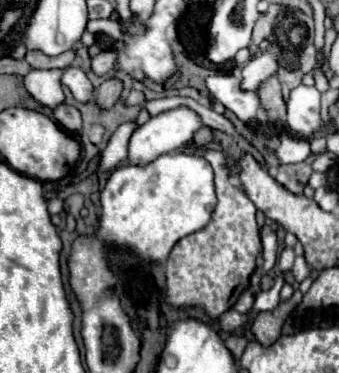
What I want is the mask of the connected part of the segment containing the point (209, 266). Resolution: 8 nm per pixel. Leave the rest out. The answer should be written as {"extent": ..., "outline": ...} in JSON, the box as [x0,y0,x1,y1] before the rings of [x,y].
{"extent":[166,150,262,322],"outline":[[[206,150],[204,158],[212,164],[216,174],[218,204],[208,226],[178,240],[172,248],[166,260],[166,302],[176,310],[200,308],[216,322],[248,288],[250,274],[256,268],[256,254],[262,244],[256,226],[256,206],[242,188],[230,180],[222,152]]]}

